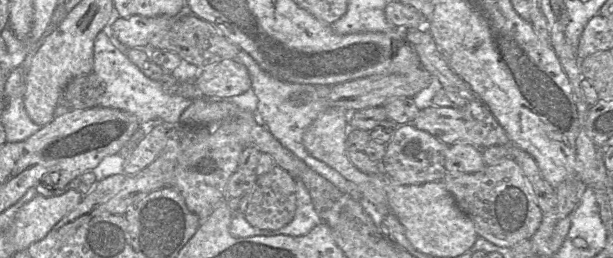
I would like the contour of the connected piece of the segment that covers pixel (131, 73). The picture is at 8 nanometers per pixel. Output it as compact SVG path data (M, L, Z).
M107 25L101 30L94 41L94 72L104 83L104 93L98 106L115 108L134 115L140 125L144 123L170 123L177 125L183 111L193 100L178 94L164 92L160 82L148 78L132 63L127 56L119 51L111 42L111 30Z

